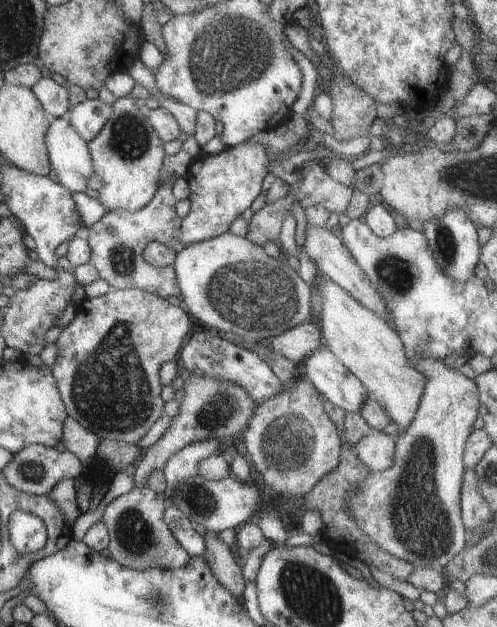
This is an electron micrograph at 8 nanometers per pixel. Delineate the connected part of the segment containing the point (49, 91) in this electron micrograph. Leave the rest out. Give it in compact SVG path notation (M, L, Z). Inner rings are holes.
M48 76L41 78L30 88L50 119L63 118L68 115L70 104L67 87L60 85Z

